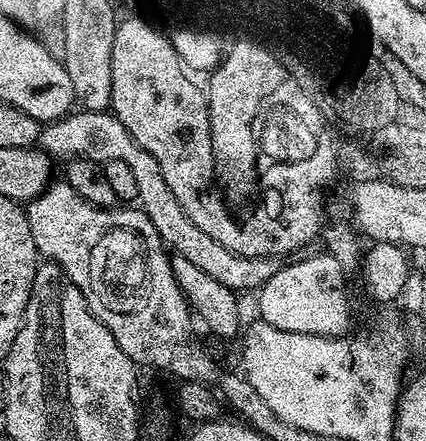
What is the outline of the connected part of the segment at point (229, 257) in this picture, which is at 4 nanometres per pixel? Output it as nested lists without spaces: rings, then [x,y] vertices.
[[[73,111],[67,117],[58,121],[49,121],[40,130],[39,148],[43,149],[53,159],[91,157],[97,163],[106,161],[121,161],[130,166],[134,171],[134,179],[138,179],[138,195],[136,201],[139,208],[154,223],[154,231],[162,239],[162,243],[175,256],[187,259],[194,263],[194,267],[206,271],[210,279],[218,279],[228,289],[241,291],[240,289],[259,290],[261,285],[268,282],[270,277],[276,273],[277,262],[271,257],[243,257],[218,243],[218,239],[210,239],[206,231],[194,227],[194,223],[182,211],[178,199],[174,199],[174,191],[166,187],[166,179],[162,179],[162,167],[158,167],[158,159],[150,155],[122,127],[122,123],[116,114],[111,111],[91,111],[92,113],[79,113]]]

